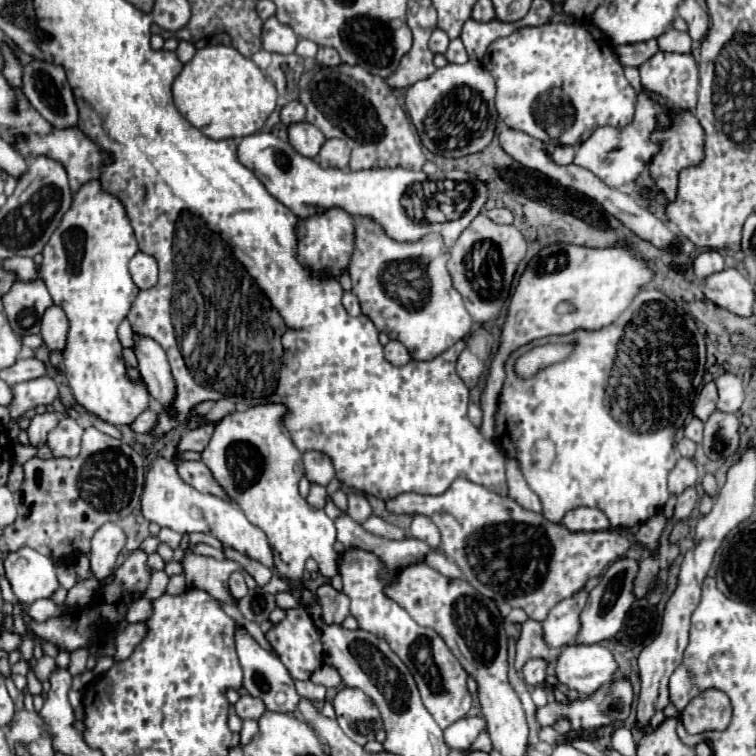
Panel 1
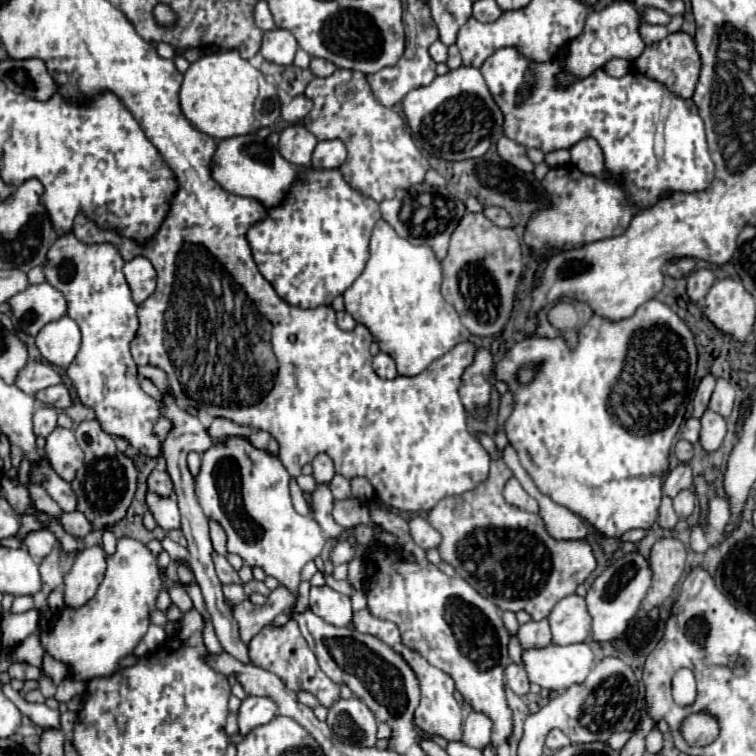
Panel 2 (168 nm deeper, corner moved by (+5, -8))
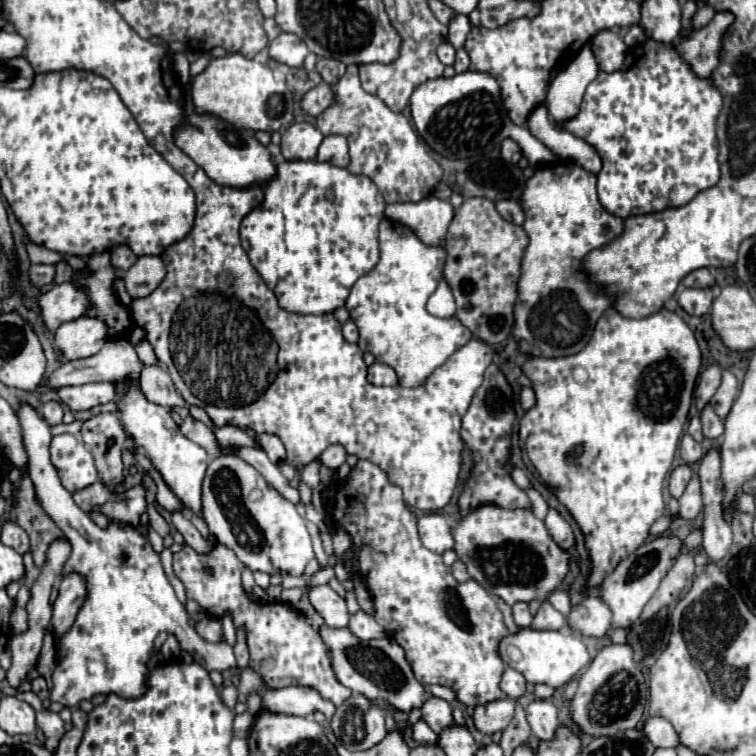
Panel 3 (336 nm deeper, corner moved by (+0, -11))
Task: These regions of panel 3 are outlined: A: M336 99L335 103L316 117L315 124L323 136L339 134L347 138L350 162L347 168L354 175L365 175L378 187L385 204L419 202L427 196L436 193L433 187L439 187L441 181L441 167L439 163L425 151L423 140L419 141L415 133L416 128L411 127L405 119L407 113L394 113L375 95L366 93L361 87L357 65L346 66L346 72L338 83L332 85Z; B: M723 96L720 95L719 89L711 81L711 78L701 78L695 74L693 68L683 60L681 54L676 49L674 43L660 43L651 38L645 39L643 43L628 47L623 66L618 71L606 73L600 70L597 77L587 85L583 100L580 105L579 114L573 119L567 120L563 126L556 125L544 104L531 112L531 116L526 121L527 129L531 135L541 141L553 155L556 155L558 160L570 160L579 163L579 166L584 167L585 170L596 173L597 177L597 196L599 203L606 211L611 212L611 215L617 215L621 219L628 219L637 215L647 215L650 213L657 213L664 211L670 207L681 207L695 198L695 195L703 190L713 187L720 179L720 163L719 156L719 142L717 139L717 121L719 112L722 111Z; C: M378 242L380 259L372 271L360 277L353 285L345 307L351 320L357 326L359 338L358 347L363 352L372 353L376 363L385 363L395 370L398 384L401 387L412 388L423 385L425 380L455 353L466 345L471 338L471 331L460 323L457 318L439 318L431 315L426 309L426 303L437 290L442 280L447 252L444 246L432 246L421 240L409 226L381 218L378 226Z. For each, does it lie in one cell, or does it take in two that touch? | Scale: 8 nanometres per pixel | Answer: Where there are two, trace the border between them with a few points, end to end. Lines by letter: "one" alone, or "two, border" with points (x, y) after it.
A: one
B: two, border (562, 126), (572, 134), (582, 138), (598, 154), (601, 166), (596, 174)
C: one

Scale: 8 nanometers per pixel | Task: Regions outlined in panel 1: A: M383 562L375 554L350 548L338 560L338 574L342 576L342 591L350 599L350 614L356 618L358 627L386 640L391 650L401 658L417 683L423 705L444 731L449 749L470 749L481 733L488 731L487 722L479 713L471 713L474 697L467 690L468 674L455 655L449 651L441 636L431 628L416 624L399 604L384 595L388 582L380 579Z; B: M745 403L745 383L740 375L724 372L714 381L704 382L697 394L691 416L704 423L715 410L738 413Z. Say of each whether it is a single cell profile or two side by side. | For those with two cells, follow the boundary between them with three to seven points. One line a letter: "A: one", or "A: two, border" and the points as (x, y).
A: two, border (471, 713), (455, 720), (444, 731)
B: two, border (714, 380), (717, 390), (716, 408)

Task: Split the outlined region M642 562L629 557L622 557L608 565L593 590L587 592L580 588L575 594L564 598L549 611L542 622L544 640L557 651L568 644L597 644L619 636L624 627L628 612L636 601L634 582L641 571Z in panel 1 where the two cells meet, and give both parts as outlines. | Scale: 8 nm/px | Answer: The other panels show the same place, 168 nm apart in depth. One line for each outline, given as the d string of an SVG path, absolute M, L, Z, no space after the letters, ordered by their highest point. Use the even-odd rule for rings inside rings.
M622 557L608 565L593 590L588 592L588 599L580 615L581 628L577 636L578 644L597 644L619 636L624 627L628 612L636 601L634 582L641 571L642 562L629 557Z
M580 588L575 594L564 598L549 611L542 622L544 640L557 651L562 646L576 643L581 628L580 615L588 599L588 592Z

